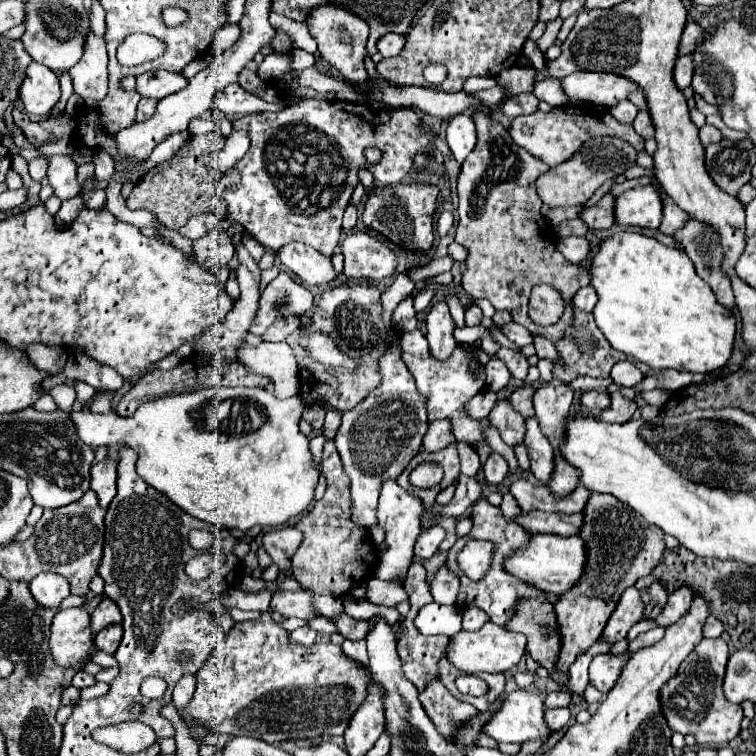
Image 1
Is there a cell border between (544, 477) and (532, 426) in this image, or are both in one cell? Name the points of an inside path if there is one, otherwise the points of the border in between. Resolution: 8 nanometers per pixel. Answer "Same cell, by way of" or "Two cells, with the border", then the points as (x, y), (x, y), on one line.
Same cell, by way of (545, 452)

